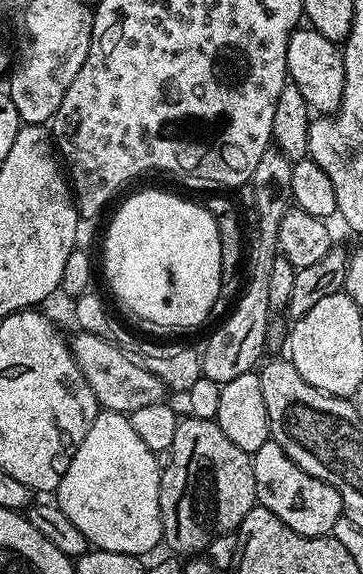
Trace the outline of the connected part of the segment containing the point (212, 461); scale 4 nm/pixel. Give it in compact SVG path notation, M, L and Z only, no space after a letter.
M179 419L176 426L176 438L172 438L172 446L168 459L162 468L160 482L160 514L162 515L162 539L171 553L202 554L210 547L210 543L224 534L234 532L244 522L244 514L256 507L258 495L254 481L254 461L251 453L240 450L229 440L228 434L220 430L213 420Z

